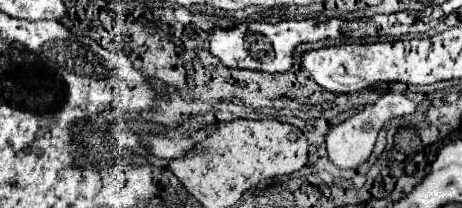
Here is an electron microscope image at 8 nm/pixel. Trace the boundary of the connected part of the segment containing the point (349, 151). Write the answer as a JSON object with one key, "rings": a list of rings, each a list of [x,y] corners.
{"rings":[[[386,93],[384,97],[380,97],[374,105],[364,107],[360,113],[352,115],[350,119],[346,119],[344,123],[336,125],[328,135],[326,135],[326,145],[328,145],[328,157],[334,161],[334,165],[342,167],[342,169],[356,169],[360,163],[364,163],[370,153],[372,147],[376,143],[376,135],[382,129],[382,125],[386,121],[390,121],[392,117],[402,117],[402,115],[410,115],[416,111],[416,103],[412,99],[408,99],[402,93]]]}

